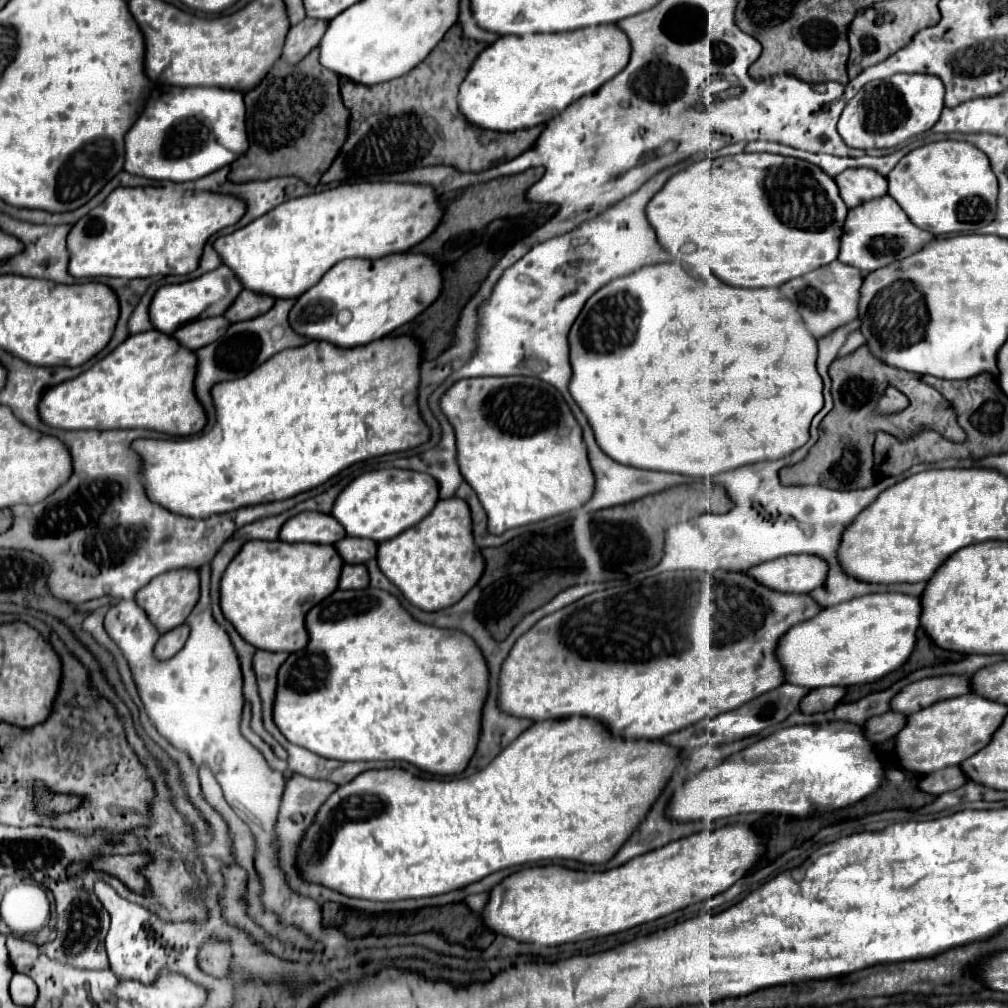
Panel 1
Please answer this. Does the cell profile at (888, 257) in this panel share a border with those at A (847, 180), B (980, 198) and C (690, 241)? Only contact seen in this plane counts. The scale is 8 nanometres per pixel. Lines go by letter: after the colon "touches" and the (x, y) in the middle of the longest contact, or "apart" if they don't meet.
A: touches (868, 200)
B: touches (910, 218)
C: touches (842, 234)

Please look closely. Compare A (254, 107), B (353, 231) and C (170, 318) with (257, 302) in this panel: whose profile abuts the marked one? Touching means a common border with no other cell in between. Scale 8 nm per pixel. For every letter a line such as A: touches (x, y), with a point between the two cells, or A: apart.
A: apart
B: touches (259, 293)
C: touches (234, 301)

